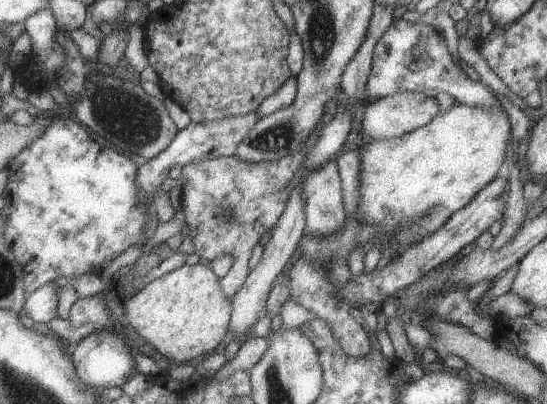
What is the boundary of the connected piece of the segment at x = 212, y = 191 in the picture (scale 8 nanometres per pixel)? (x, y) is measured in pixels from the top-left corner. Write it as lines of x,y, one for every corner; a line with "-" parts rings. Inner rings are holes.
310,141
299,151
286,155
279,161
248,163
230,156
196,160
184,167
182,208
186,214
186,222
192,230
195,253
209,263
221,256
234,257
234,265
229,273
220,279
224,294
228,298
234,299
247,282
251,273
248,265
252,249
260,243
266,231
276,227
280,215
284,213
291,191
288,184
302,168
306,155
312,149
310,145
314,147
314,143
-
220,205
232,209
230,219
222,219
216,215
216,209
219,209

